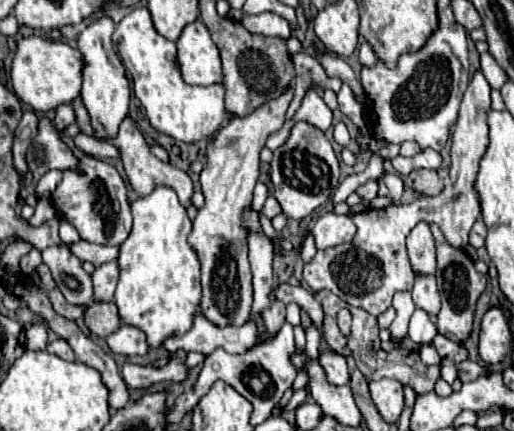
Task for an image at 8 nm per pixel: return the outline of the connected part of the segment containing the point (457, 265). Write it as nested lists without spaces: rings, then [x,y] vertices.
[[[429,224],[433,238],[435,238],[435,246],[437,246],[437,284],[439,284],[439,292],[441,292],[441,312],[437,316],[437,330],[441,336],[453,340],[453,342],[465,342],[471,332],[473,332],[473,316],[475,316],[475,306],[479,296],[485,292],[487,286],[487,276],[479,274],[475,270],[473,260],[465,254],[465,250],[457,250],[453,246],[447,244],[447,240],[443,238],[441,230],[435,224]]]

